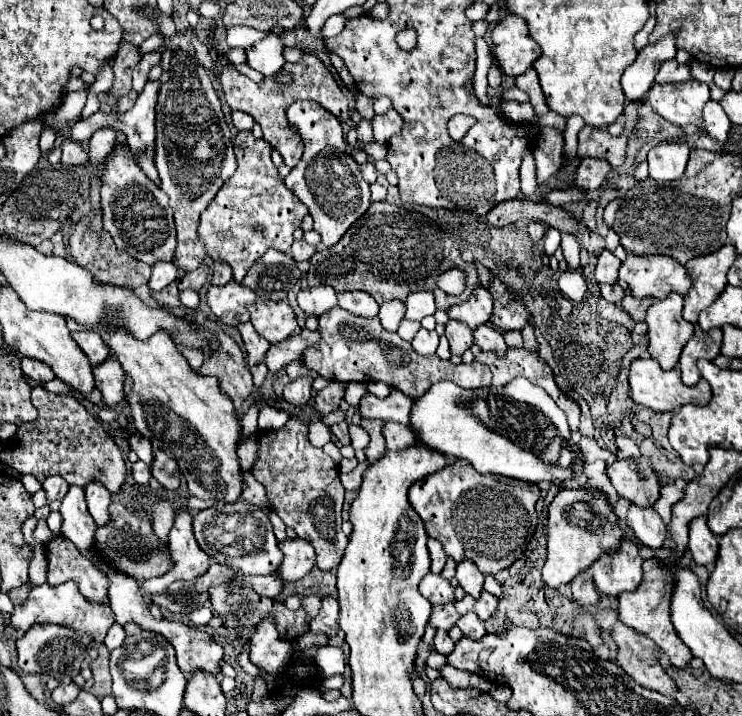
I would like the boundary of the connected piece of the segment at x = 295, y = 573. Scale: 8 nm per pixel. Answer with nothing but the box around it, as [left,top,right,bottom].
[277,537,317,581]

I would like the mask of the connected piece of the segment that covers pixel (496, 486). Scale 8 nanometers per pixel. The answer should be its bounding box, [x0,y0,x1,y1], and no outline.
[409,459,541,575]

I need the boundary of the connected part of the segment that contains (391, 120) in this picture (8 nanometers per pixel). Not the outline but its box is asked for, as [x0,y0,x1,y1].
[371,109,403,143]

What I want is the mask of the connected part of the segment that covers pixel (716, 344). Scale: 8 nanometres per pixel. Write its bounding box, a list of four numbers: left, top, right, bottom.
[679,325,723,387]

